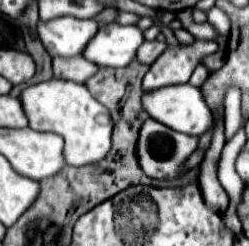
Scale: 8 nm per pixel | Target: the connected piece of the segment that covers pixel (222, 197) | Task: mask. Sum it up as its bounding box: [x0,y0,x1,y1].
[199,124,229,212]

